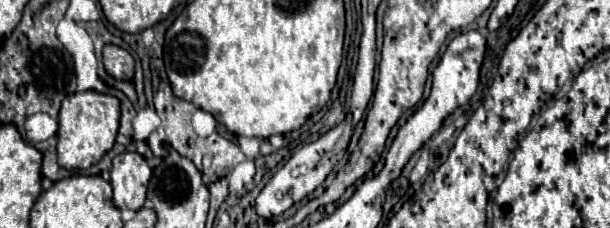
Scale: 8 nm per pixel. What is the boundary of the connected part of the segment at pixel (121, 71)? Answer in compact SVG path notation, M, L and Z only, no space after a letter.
M107 44L103 48L103 64L105 64L105 70L113 76L113 78L119 78L119 80L133 80L133 72L135 72L135 60L133 56L115 46L115 44Z

